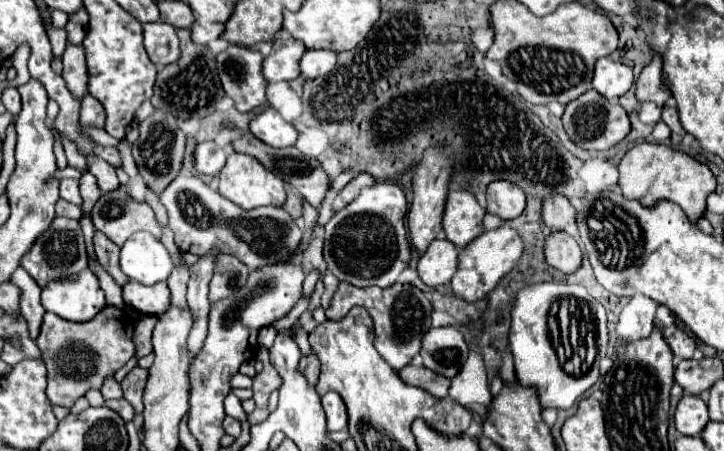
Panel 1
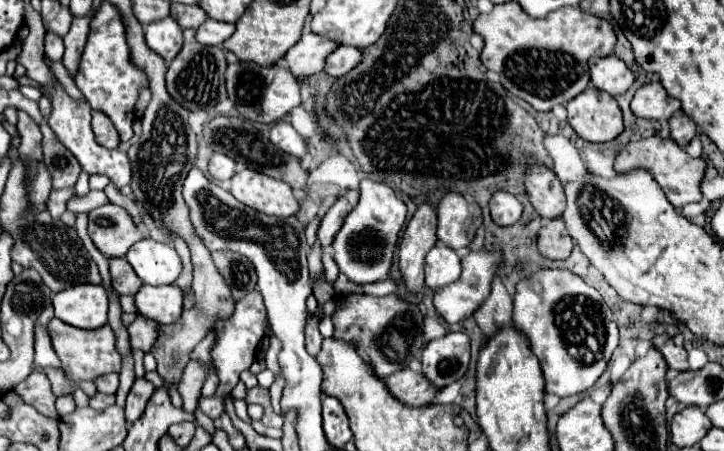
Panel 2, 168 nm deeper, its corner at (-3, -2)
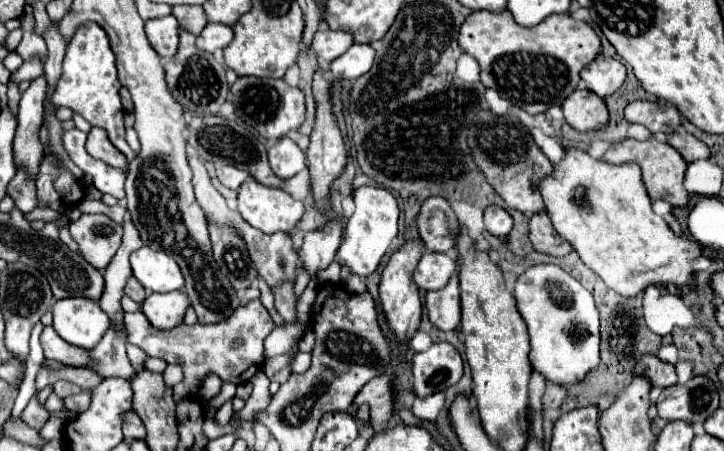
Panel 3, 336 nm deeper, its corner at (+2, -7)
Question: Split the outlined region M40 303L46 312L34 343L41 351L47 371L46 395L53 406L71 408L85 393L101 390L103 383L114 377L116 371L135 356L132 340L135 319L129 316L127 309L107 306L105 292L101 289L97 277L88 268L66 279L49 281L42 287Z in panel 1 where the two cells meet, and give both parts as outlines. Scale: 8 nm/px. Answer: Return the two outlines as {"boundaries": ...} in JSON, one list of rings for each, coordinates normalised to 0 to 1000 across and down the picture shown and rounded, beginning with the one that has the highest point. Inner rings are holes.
{"boundaries":[[[[122,594],[91,619],[68,623],[58,636],[55,672],[64,692],[102,714],[124,712],[148,678],[145,647]]],[[[145,678],[128,707],[116,714],[93,712],[75,694],[62,692],[47,761],[58,785],[58,800],[65,823],[64,876],[73,900],[98,905],[106,887],[117,878],[117,871],[124,865],[140,865],[142,849],[152,836],[157,836],[160,823],[186,789],[186,765],[182,754],[185,714],[186,707],[178,701],[175,685],[157,678]]]]}

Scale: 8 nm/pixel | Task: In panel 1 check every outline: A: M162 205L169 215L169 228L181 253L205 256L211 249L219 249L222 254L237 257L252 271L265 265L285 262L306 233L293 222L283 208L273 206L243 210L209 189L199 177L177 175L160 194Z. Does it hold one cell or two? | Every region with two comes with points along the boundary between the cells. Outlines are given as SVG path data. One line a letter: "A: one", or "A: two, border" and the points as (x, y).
A: one

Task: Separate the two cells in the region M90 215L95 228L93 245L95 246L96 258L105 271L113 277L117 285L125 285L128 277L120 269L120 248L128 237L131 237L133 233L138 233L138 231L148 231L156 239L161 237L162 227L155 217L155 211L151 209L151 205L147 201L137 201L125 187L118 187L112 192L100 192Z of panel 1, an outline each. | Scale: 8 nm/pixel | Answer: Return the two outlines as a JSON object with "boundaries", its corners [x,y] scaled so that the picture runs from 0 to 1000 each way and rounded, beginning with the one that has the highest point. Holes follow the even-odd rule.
{"boundaries":[[[[173,415],[138,426],[124,470],[131,510],[145,517],[156,539],[169,543],[191,512],[222,525],[222,499],[203,446],[189,446]]],[[[131,510],[128,525],[128,543],[131,545],[131,565],[145,601],[156,614],[162,632],[173,632],[177,614],[166,596],[166,548],[160,543],[140,512]]]]}

